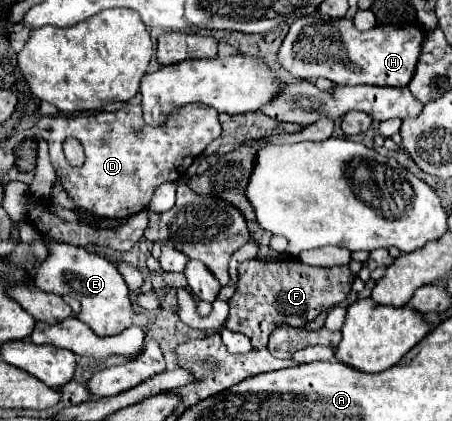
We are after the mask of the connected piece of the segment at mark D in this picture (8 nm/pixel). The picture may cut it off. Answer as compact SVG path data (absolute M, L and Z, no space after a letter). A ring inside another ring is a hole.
M126 105L120 111L107 113L84 113L72 117L44 116L38 121L38 133L48 141L50 161L56 169L56 175L60 177L58 181L54 181L54 185L60 185L78 209L84 209L96 217L112 217L112 219L126 219L146 209L152 199L154 189L162 183L180 181L186 175L186 169L192 165L192 161L198 155L202 155L206 145L214 141L220 135L220 131L222 129L220 129L216 109L210 109L204 105L180 107L160 127L150 127L142 121L140 105ZM66 137L74 137L82 143L84 155L86 155L86 161L82 167L72 167L68 161L64 161L62 143Z

